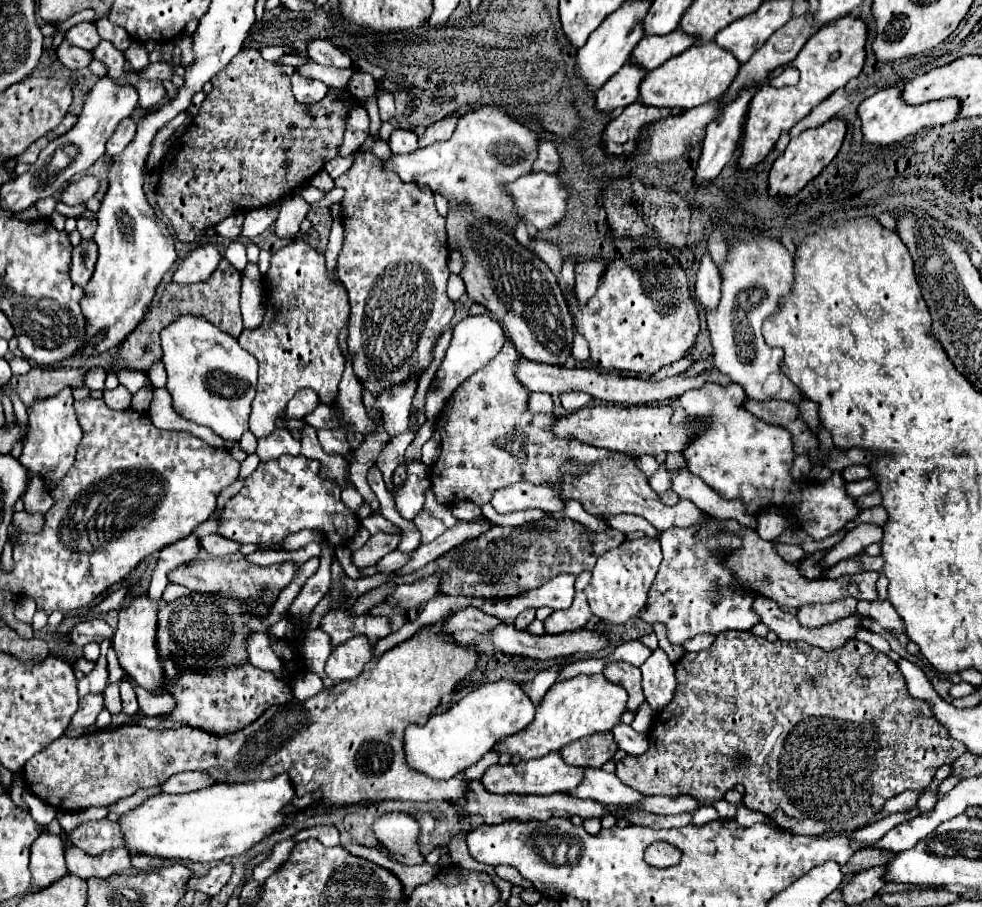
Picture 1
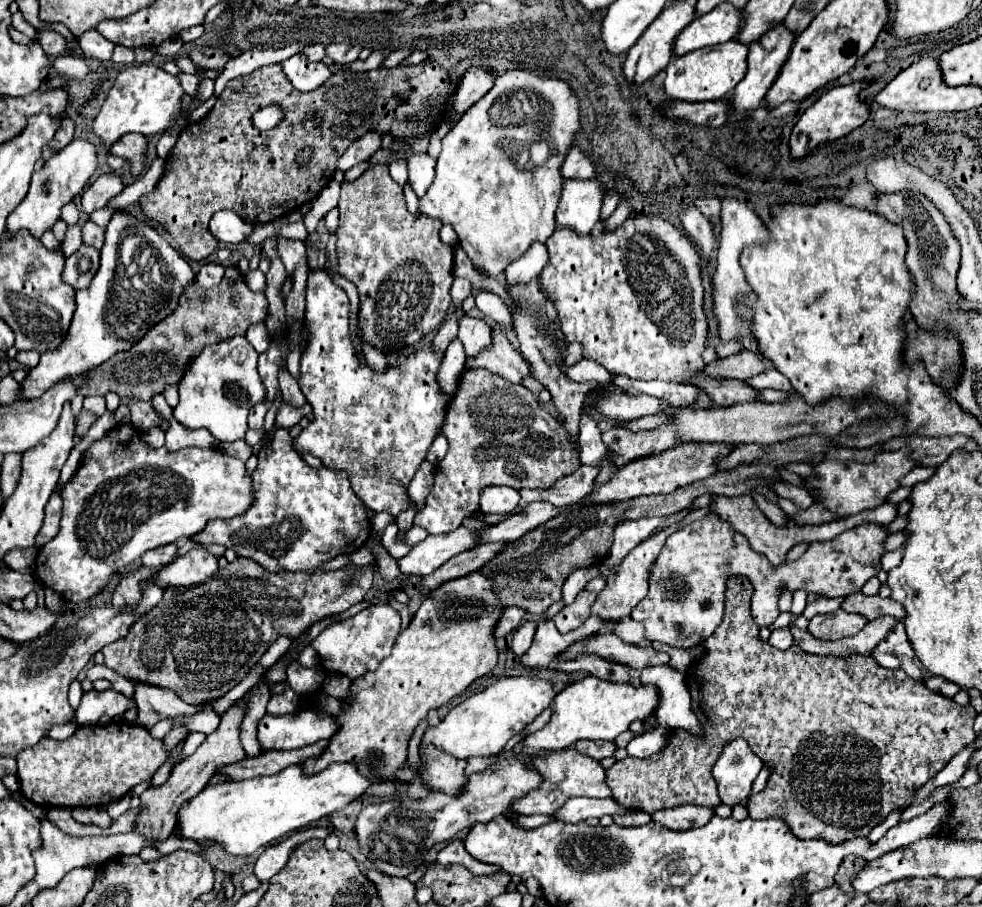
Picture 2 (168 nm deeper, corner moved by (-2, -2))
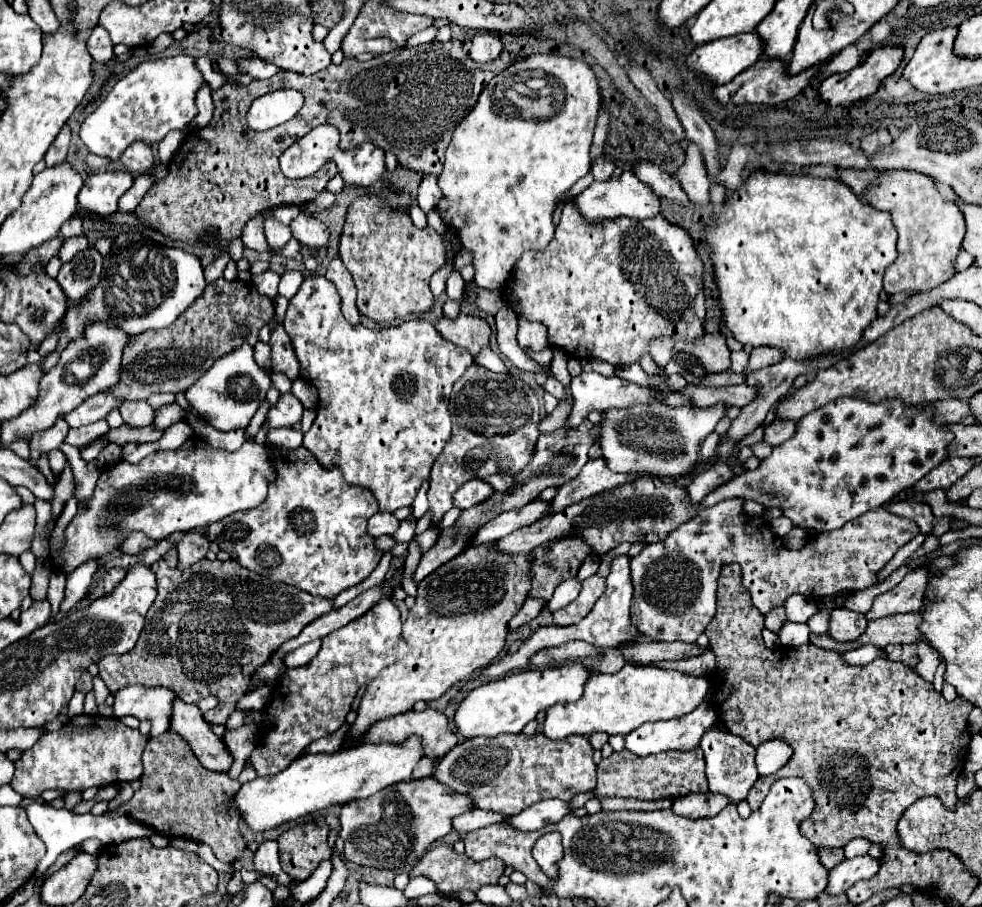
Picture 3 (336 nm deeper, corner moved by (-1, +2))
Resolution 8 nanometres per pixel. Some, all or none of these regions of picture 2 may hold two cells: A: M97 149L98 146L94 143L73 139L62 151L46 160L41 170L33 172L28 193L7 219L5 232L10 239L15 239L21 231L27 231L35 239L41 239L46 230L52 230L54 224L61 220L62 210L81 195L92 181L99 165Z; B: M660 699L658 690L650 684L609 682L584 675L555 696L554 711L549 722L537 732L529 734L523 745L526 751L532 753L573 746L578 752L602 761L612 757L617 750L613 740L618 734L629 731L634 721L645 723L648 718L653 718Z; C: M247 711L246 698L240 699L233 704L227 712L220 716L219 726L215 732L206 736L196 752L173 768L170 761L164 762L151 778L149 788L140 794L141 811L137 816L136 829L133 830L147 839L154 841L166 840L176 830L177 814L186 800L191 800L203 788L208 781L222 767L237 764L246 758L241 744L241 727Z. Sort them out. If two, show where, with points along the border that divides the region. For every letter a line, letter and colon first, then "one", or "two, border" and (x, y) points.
A: one
B: two, border (612, 741), (606, 739), (580, 739), (572, 745)
C: two, border (173, 768), (169, 776), (160, 785), (150, 786)

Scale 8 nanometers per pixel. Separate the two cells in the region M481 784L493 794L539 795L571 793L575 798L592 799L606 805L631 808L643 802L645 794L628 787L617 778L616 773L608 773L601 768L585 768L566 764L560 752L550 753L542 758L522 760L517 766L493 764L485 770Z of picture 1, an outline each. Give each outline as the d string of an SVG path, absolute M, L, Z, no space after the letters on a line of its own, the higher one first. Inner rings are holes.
M560 752L550 753L542 758L522 760L517 766L493 764L485 770L481 784L493 794L539 795L572 793L584 779L586 769L566 764Z
M601 768L585 769L584 779L571 793L575 798L592 799L606 805L629 808L643 802L645 794L621 782L616 773L608 773Z

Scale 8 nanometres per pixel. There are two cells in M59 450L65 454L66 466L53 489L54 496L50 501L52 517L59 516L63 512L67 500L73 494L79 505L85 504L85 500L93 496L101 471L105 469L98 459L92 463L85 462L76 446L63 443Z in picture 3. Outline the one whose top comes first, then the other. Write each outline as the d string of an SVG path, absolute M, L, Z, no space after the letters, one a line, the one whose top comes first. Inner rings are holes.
M63 443L59 450L65 454L66 461L71 466L75 485L73 493L78 504L85 504L85 500L93 496L101 471L104 471L105 467L98 459L93 460L92 463L85 462L80 456L79 448L68 443Z
M66 461L66 466L61 474L60 478L57 479L57 482L54 486L54 496L51 503L51 512L52 517L59 516L61 512L63 512L63 508L67 503L67 500L73 496L73 492L75 491L74 480L72 474L71 466L68 461Z

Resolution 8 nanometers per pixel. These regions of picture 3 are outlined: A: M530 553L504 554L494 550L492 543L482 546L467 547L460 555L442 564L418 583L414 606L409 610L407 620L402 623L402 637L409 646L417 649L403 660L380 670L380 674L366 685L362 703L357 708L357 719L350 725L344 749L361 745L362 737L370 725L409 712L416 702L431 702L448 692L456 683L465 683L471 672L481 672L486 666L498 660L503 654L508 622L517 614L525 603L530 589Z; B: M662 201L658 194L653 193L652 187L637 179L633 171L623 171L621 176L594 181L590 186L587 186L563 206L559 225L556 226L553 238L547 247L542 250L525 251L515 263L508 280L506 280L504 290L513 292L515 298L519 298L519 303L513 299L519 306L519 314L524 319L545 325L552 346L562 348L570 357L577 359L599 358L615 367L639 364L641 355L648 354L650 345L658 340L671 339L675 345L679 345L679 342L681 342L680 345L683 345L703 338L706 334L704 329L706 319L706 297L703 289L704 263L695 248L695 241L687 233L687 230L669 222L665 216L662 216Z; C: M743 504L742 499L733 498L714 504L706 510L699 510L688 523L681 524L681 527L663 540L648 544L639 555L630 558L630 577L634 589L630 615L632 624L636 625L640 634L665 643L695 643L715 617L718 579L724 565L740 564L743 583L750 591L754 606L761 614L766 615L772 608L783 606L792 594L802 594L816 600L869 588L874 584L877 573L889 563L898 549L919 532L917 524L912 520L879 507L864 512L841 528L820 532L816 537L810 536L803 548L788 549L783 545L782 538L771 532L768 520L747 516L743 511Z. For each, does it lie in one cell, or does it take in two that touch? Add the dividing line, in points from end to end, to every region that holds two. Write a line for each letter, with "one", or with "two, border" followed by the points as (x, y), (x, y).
A: one
B: two, border (572, 200), (576, 209), (586, 219), (594, 221), (621, 216), (641, 219), (660, 214)
C: one

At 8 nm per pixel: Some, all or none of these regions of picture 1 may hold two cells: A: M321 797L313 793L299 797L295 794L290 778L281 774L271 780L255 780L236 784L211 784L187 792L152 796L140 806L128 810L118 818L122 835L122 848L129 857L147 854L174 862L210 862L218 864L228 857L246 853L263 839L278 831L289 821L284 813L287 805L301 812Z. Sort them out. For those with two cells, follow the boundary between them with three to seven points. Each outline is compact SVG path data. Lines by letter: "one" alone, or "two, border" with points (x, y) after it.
A: one

